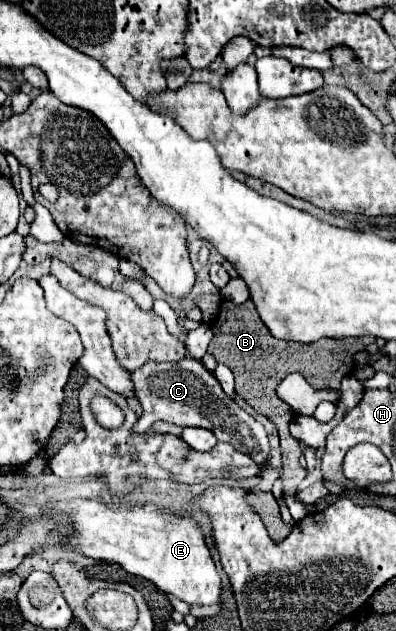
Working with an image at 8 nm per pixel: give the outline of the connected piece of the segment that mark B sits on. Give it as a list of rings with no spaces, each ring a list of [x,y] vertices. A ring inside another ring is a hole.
[[[222,301],[220,305],[220,315],[212,323],[212,341],[208,347],[208,353],[214,355],[214,359],[226,367],[232,369],[236,377],[236,393],[254,407],[260,415],[268,417],[280,435],[280,447],[282,447],[282,471],[280,479],[284,481],[284,491],[290,493],[292,497],[296,495],[298,483],[304,479],[306,469],[298,463],[302,449],[300,443],[294,441],[294,437],[288,431],[288,425],[294,417],[294,411],[276,397],[276,385],[292,371],[302,371],[302,375],[308,379],[308,383],[316,389],[322,387],[332,387],[338,389],[340,381],[354,371],[354,355],[360,349],[366,349],[368,343],[374,339],[322,339],[316,343],[288,343],[288,341],[278,341],[270,335],[268,327],[262,323],[258,317],[254,303],[246,301],[242,305],[236,305],[232,301]]]

